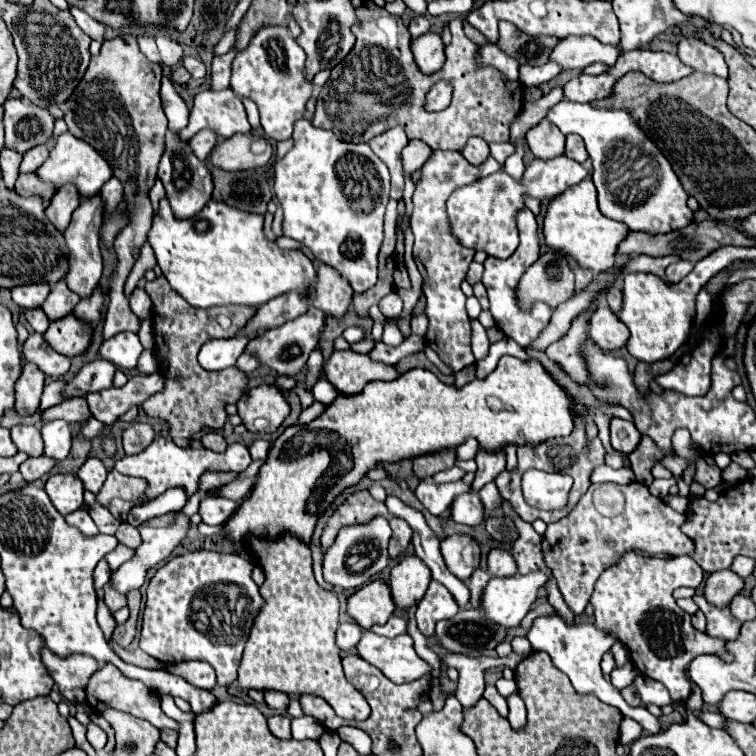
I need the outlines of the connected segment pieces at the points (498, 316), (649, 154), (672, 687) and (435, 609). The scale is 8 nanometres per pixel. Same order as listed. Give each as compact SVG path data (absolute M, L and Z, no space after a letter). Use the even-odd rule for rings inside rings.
M523 208L521 212L517 212L517 228L519 228L519 246L517 250L501 260L501 258L495 258L495 256L489 256L485 260L485 274L483 274L483 284L489 292L489 310L495 318L495 324L499 330L503 330L505 336L513 338L519 346L529 346L543 330L545 330L545 324L549 324L549 318L551 318L551 308L545 306L545 304L535 304L531 308L531 312L523 312L517 304L515 304L515 288L517 288L517 282L521 278L521 274L525 272L525 268L529 268L537 258L539 258L539 238L537 238L537 222L535 222L535 214L529 210L529 208Z
M569 100L557 102L545 116L549 122L559 126L563 134L579 134L585 144L587 152L593 162L593 182L599 192L599 210L603 216L627 224L631 230L637 232L649 232L649 234L665 234L673 232L679 228L685 228L693 212L687 206L687 192L683 190L679 178L675 176L669 160L657 150L657 146L651 140L643 140L643 132L639 126L631 120L629 112L625 110L603 110L603 108L593 108L589 104L577 104Z
M633 552L623 556L623 560L607 568L591 596L595 608L595 626L603 628L605 634L615 636L621 644L629 648L635 668L649 676L669 690L673 700L685 702L691 694L691 684L685 678L689 662L699 654L719 654L725 660L731 660L725 654L725 640L711 638L703 632L697 632L691 624L687 612L683 612L675 600L673 590L679 586L699 586L703 580L701 566L691 556L671 556L671 558L641 558Z
M431 580L427 594L423 600L417 604L415 620L417 628L423 636L433 636L435 634L435 624L445 618L453 618L459 612L457 602L453 600L453 594L443 588L443 584L437 584Z

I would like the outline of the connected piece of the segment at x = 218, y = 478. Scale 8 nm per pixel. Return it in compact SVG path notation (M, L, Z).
M207 470L201 474L199 478L199 490L201 492L209 492L211 488L215 486L223 486L225 482L231 482L235 480L235 472L213 472L213 470Z

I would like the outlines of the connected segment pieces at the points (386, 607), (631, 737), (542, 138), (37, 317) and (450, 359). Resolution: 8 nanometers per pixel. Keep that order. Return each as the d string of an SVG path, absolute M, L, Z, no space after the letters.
M373 580L347 598L347 614L365 630L375 624L385 624L393 614L395 604L385 582Z
M623 718L619 744L623 744L623 746L625 746L625 744L631 744L631 742L635 742L639 736L641 736L641 726L639 726L635 720L631 720L631 718Z
M541 120L537 126L533 126L527 132L525 140L533 156L541 160L561 156L565 150L565 136L561 136L561 132L557 132L557 128L553 128L553 124L549 124L547 120Z
M33 308L33 310L23 310L25 320L31 324L31 328L39 334L43 334L49 326L49 318L45 316L45 312L41 308Z
M435 150L421 166L421 178L417 182L413 194L413 214L411 214L411 230L415 236L413 244L413 260L423 276L421 290L427 298L425 314L429 318L429 328L425 334L425 344L439 354L439 358L453 370L459 372L461 368L475 362L471 352L471 324L465 310L465 294L461 292L461 282L465 280L465 272L473 262L475 250L465 248L453 240L449 232L449 218L445 216L445 202L447 198L465 184L473 184L481 180L481 176L489 176L497 172L501 166L489 156L485 164L471 166L459 151Z

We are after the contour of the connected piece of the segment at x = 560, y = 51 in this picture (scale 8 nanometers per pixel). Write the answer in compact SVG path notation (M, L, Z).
M569 36L559 40L557 48L549 54L551 62L557 62L563 70L581 70L589 66L591 62L603 62L603 64L615 64L619 56L617 46L601 44L593 36Z

